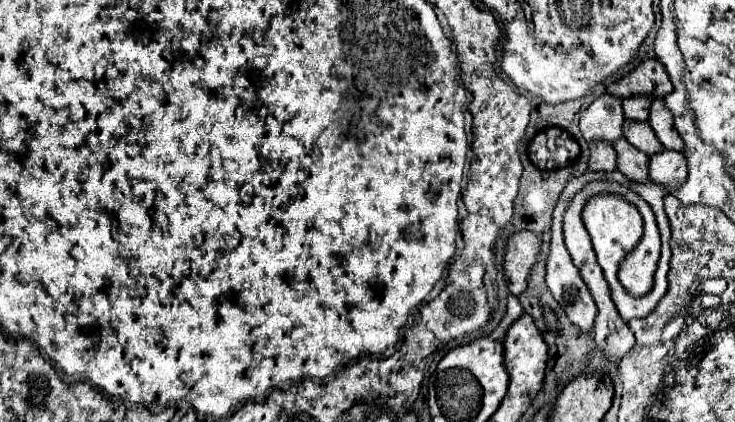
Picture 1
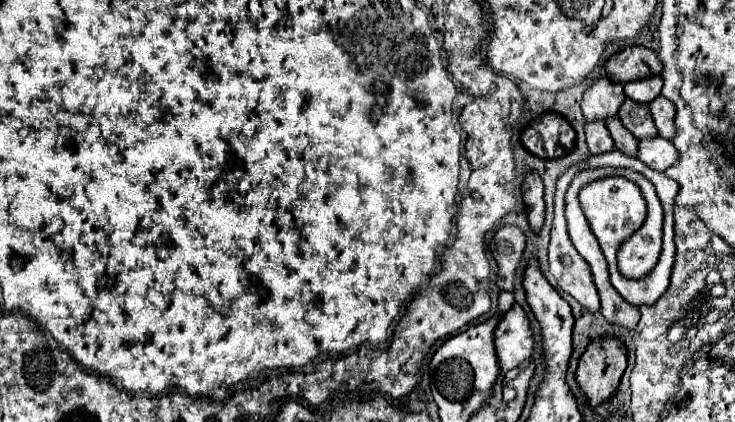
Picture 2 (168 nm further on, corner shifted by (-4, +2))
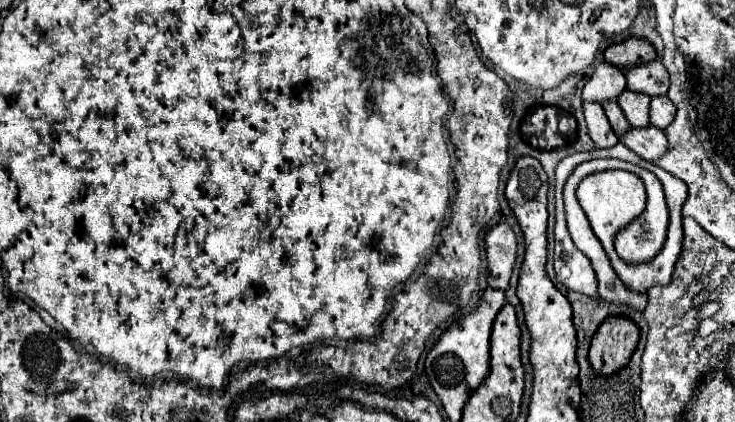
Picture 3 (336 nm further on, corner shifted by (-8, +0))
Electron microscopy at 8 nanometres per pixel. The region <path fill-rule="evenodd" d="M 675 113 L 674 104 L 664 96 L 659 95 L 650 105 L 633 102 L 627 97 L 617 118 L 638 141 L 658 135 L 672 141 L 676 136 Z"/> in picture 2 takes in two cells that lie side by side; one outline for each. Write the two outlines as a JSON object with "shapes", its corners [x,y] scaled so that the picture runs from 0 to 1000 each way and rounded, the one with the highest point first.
{"shapes":[[[[897,225],[884,242],[883,254],[897,322],[905,327],[905,332],[914,334],[920,322],[920,256],[917,246],[903,227]]],[[[853,230],[844,254],[839,280],[868,334],[893,327],[897,320],[882,246],[865,244]]]]}

